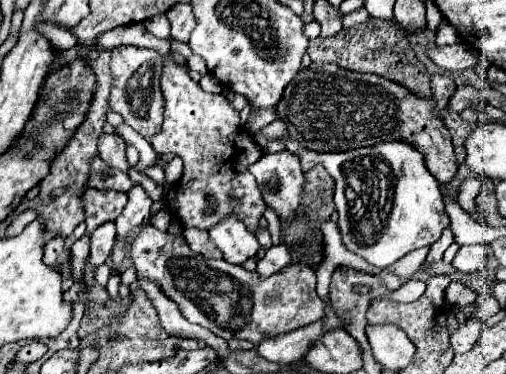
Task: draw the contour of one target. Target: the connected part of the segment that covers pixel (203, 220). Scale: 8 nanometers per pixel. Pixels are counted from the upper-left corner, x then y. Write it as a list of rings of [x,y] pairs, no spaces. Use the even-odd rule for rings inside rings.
[[[166,55],[164,59],[164,123],[160,133],[150,137],[148,141],[156,153],[172,153],[184,161],[184,173],[174,187],[176,199],[174,211],[170,215],[182,225],[182,229],[196,227],[204,231],[210,231],[228,215],[234,215],[246,225],[250,233],[256,233],[258,219],[264,215],[264,203],[254,177],[248,173],[248,167],[264,155],[262,147],[258,147],[256,139],[252,139],[248,131],[240,127],[240,113],[230,107],[228,99],[222,93],[204,93],[202,87],[190,79],[184,67],[172,63],[170,55]],[[206,195],[212,195],[218,203],[216,213],[208,217],[204,215]]]

